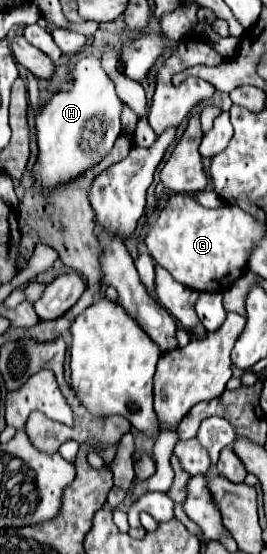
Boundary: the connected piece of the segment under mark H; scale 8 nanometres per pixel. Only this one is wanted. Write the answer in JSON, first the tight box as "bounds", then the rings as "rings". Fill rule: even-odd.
{"bounds":[34,56,124,190],"rings":[[[86,56],[80,58],[72,70],[70,76],[74,80],[70,90],[62,90],[54,94],[52,98],[42,105],[42,110],[36,116],[36,138],[38,138],[38,162],[34,166],[34,180],[40,190],[54,188],[58,184],[64,184],[66,180],[72,180],[80,176],[84,170],[90,166],[98,164],[114,146],[114,140],[120,136],[122,126],[120,126],[120,114],[124,108],[124,102],[116,94],[114,80],[104,72],[100,58],[96,56]]]}

